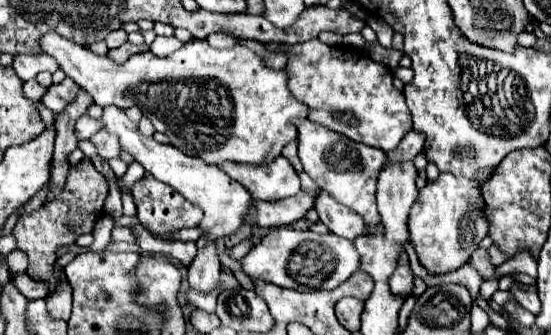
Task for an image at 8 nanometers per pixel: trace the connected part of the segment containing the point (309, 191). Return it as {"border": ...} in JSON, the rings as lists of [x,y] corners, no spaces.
{"border":[[[306,172],[299,174],[299,177],[301,181],[299,194],[285,200],[277,200],[277,202],[255,202],[251,208],[251,214],[245,216],[245,224],[271,228],[271,226],[285,226],[285,224],[303,220],[305,214],[315,208],[319,186]]]}

